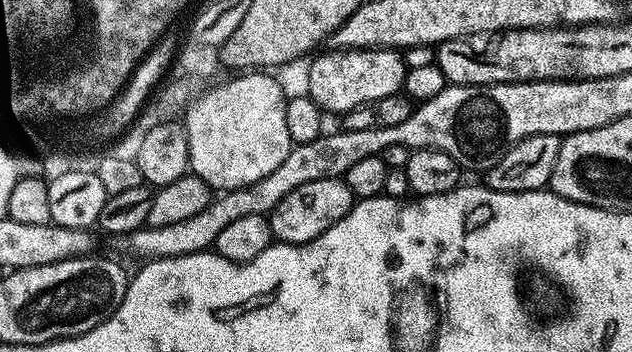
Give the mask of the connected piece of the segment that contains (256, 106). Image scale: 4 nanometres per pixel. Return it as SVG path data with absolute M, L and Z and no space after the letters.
M249 70L234 76L237 76L234 80L211 89L195 104L190 103L189 113L183 117L189 138L189 166L192 175L198 176L210 190L242 188L251 186L251 182L259 182L259 178L267 178L267 174L271 174L271 170L275 170L275 166L287 158L294 145L291 134L287 134L287 92L281 89L280 82L273 77L276 75L265 70Z

